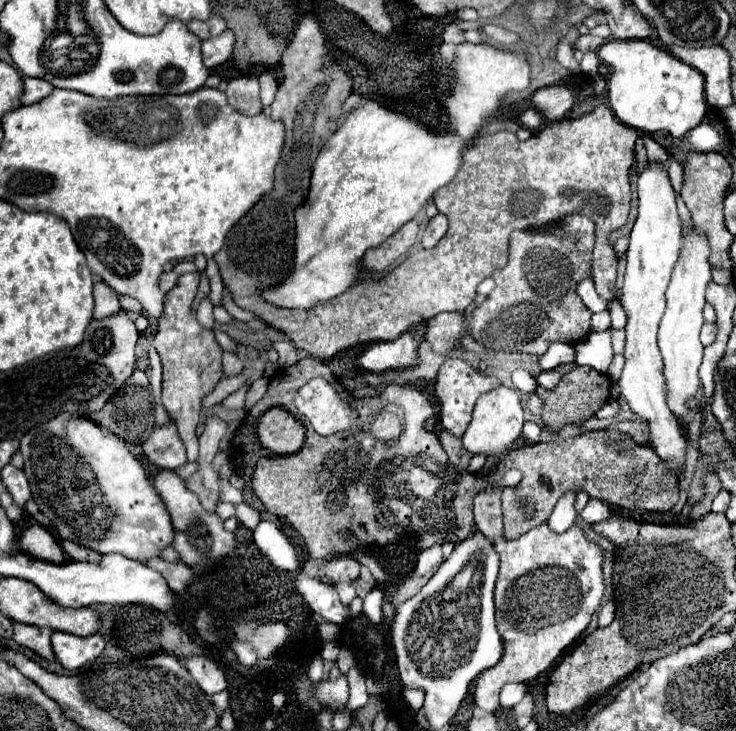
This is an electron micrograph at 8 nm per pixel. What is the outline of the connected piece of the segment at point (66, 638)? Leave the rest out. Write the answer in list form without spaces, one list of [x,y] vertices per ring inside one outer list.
[[[57,631],[51,635],[51,645],[53,645],[55,659],[65,669],[79,669],[81,665],[85,665],[101,655],[105,641],[101,635],[73,637],[69,633]]]

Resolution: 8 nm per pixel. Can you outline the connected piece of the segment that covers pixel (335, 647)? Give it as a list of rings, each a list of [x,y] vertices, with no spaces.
[[[323,642],[320,655],[324,660],[337,660],[340,653],[340,645],[336,642]]]

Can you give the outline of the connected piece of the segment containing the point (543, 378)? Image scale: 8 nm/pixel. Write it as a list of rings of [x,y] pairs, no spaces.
[[[545,371],[545,373],[541,373],[539,377],[537,377],[537,383],[541,385],[541,387],[555,387],[555,383],[561,379],[561,373],[557,373],[557,371]]]

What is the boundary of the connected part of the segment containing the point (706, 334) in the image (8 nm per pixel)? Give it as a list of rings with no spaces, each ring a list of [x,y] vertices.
[[[703,323],[701,343],[707,347],[707,345],[711,345],[711,343],[715,341],[715,337],[717,337],[717,325],[713,325],[713,323]]]

